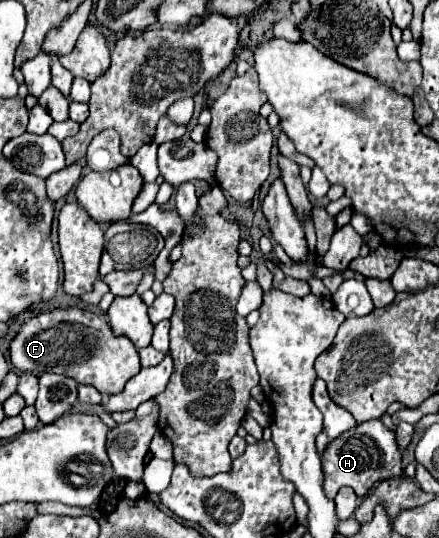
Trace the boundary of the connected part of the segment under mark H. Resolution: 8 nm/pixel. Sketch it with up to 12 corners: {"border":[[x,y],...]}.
{"border":[[368,420],[322,456],[324,490],[406,478],[396,434]]}

